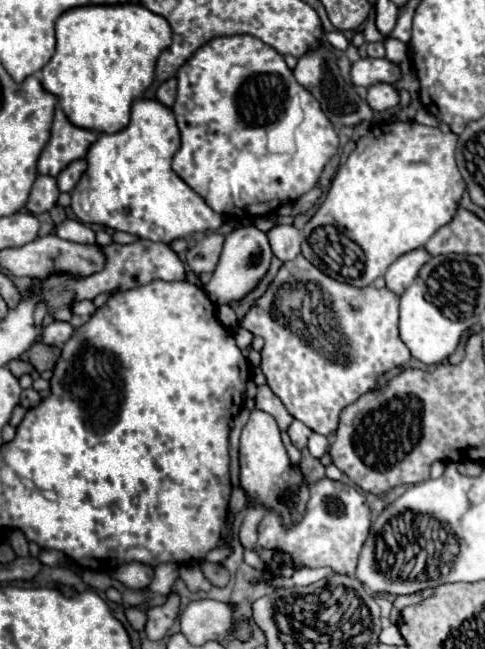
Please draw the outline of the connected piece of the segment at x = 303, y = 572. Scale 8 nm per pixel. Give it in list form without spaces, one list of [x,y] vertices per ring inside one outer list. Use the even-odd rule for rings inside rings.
[[[297,568],[291,577],[281,576],[273,578],[267,583],[269,587],[293,587],[308,586],[322,578],[329,578],[333,575],[330,568]]]

